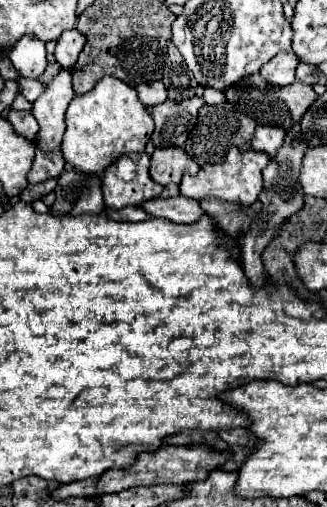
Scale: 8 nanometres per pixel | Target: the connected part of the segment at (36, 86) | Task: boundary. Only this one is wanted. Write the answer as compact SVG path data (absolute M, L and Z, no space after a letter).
M18 77L18 79L16 79L16 83L18 83L18 87L22 89L22 95L24 95L30 103L34 103L34 101L38 99L38 95L44 91L44 85L42 85L40 81L34 81L34 79Z

